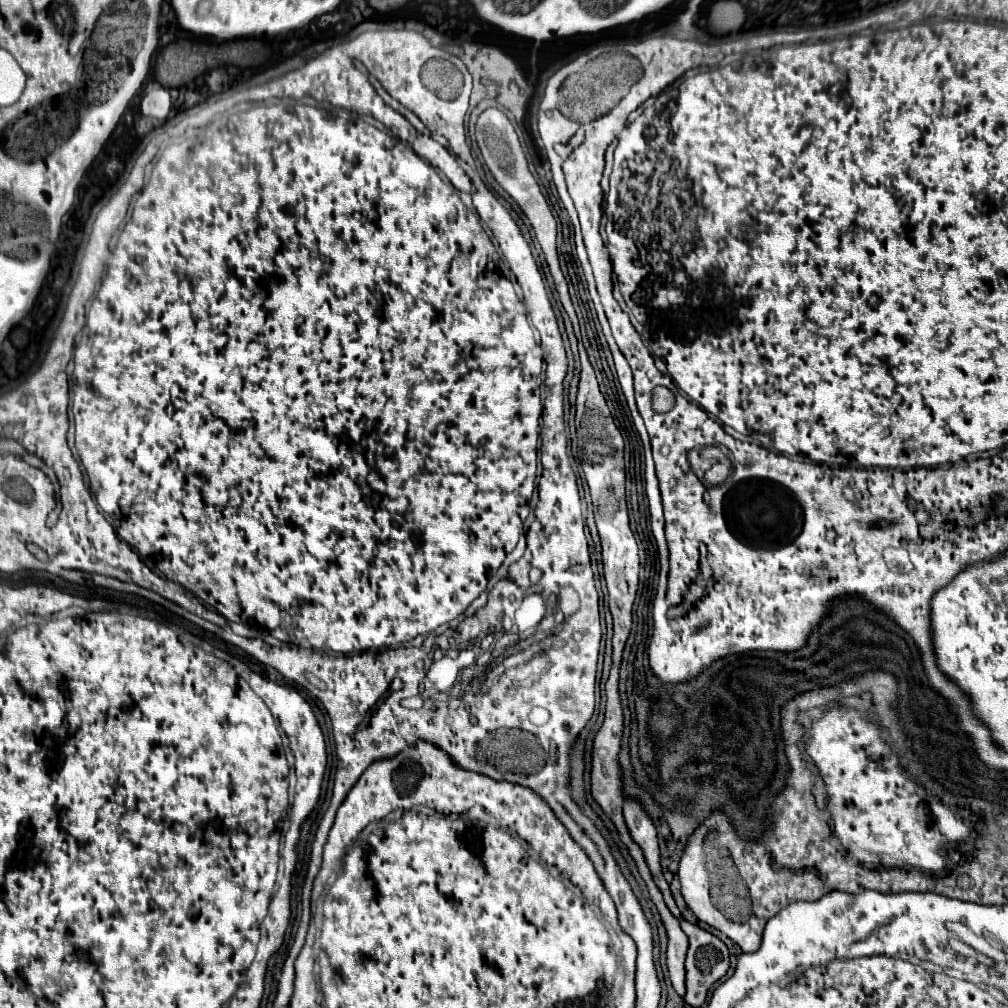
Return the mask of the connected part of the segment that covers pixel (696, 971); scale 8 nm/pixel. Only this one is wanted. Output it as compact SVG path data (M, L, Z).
M678 919L690 945L684 961L686 969L686 995L684 1001L692 1007L700 1007L706 1001L710 987L722 979L728 971L728 947L712 933L698 925Z

